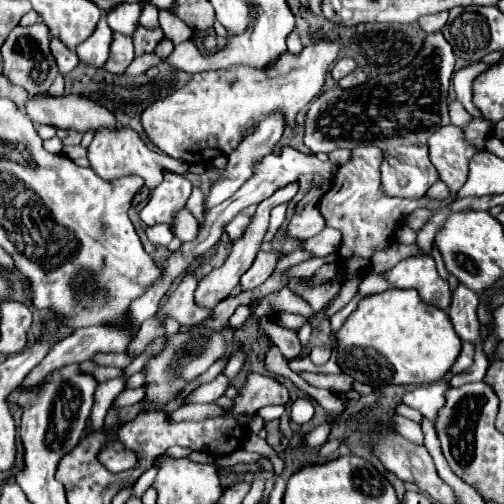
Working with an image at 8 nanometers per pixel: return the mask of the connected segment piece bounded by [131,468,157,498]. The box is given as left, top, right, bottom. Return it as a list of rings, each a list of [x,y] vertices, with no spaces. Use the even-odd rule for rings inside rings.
[[[151,468],[149,472],[145,472],[135,484],[133,484],[133,494],[131,496],[137,496],[137,498],[141,498],[143,496],[143,492],[153,484],[153,480],[155,480],[155,474],[157,474],[157,468]]]

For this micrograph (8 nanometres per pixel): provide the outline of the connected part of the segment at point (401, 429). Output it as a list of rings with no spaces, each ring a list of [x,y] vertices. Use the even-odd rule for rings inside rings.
[[[398,414],[394,415],[393,419],[400,435],[415,444],[423,445],[424,436],[418,423],[414,423],[414,421]]]

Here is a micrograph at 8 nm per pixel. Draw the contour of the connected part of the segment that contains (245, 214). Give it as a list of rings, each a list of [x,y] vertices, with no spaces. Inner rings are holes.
[[[249,206],[249,208],[245,208],[243,212],[239,212],[233,220],[225,227],[225,230],[230,238],[230,240],[234,241],[243,235],[245,232],[245,224],[249,224],[249,220],[253,218],[253,212],[255,212],[257,206]]]

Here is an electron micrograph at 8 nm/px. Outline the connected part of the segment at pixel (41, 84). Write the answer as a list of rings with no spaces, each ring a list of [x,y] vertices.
[[[37,22],[33,26],[17,26],[9,38],[5,40],[3,48],[1,48],[1,54],[3,54],[3,64],[5,64],[5,76],[13,82],[13,84],[19,84],[23,86],[31,96],[37,96],[41,92],[47,92],[49,86],[53,84],[55,76],[59,74],[57,72],[57,64],[55,64],[55,58],[49,50],[49,30],[43,22]]]

